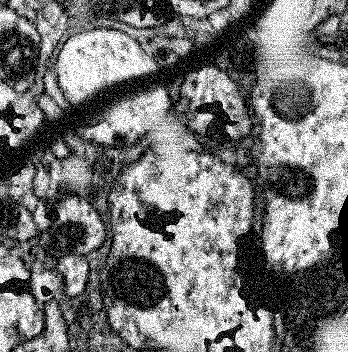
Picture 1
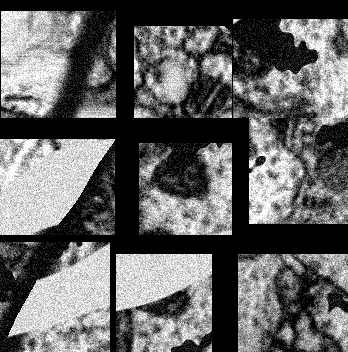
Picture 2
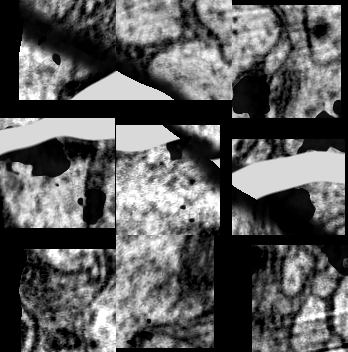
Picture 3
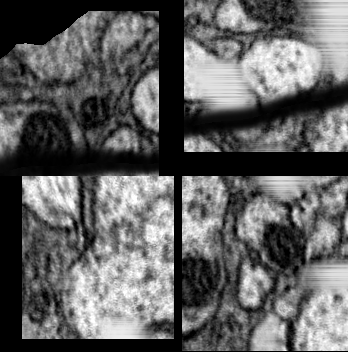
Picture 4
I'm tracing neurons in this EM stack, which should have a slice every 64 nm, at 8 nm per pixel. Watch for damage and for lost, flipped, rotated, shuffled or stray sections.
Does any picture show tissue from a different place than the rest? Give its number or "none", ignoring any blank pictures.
none

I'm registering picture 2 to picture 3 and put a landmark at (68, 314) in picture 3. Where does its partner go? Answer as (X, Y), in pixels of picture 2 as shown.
(317, 174)

